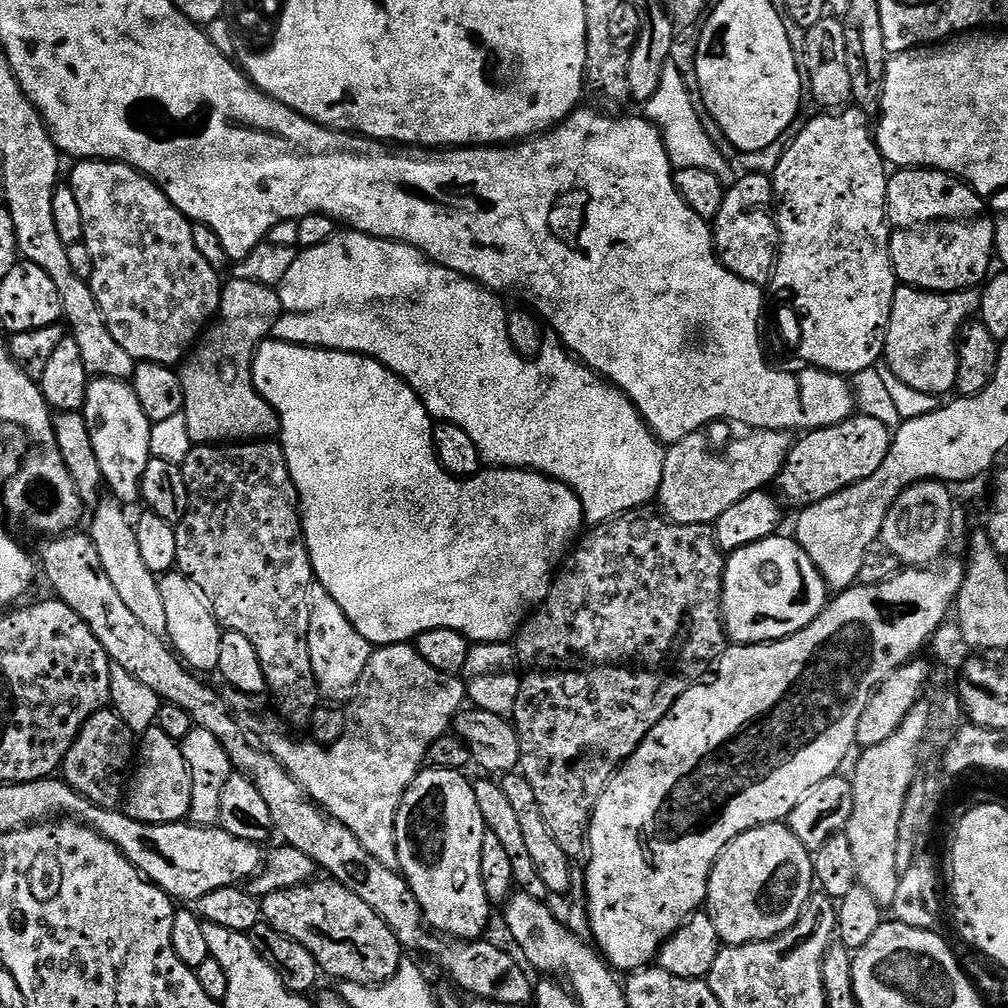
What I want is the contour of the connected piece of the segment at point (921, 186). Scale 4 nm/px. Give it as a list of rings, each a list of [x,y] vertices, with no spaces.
[[[901,168],[899,170],[893,171],[888,178],[888,223],[890,225],[890,243],[892,246],[892,265],[894,266],[894,270],[896,271],[897,281],[901,285],[910,287],[910,288],[921,288],[924,292],[962,292],[965,290],[975,289],[977,286],[983,285],[986,277],[989,275],[990,269],[988,267],[991,266],[992,260],[994,264],[994,249],[996,247],[996,222],[990,211],[989,205],[986,203],[985,197],[979,196],[977,192],[975,192],[971,186],[965,184],[963,180],[958,176],[953,176],[950,172],[938,172],[935,168]]]

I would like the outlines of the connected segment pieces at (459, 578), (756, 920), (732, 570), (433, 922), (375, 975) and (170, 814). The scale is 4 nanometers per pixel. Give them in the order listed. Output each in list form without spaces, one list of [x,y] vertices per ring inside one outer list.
[[[269,338],[260,345],[252,359],[252,381],[258,394],[266,398],[266,402],[270,402],[273,410],[280,415],[278,440],[286,454],[296,492],[300,495],[304,541],[312,559],[315,579],[319,587],[331,594],[338,606],[342,606],[342,614],[350,618],[354,630],[358,630],[362,638],[374,646],[407,644],[426,630],[449,628],[458,630],[472,642],[503,644],[519,633],[524,621],[550,594],[558,569],[565,563],[570,549],[577,543],[585,527],[582,502],[576,497],[573,488],[567,488],[562,481],[527,468],[495,466],[481,470],[461,482],[442,466],[432,433],[434,421],[418,394],[401,376],[394,375],[385,364],[379,364],[371,356],[358,356],[355,352],[332,352],[329,348],[309,348]]]
[[[787,823],[760,824],[748,832],[743,832],[734,842],[730,842],[716,859],[712,876],[708,880],[706,911],[725,945],[752,944],[756,940],[769,940],[782,934],[802,914],[806,902],[814,891],[812,871],[813,853],[789,830]]]
[[[777,534],[762,542],[754,542],[727,557],[722,611],[726,636],[732,644],[767,644],[769,640],[785,640],[787,636],[793,636],[810,626],[810,622],[814,622],[814,618],[818,618],[820,611],[828,605],[830,589],[824,575],[818,570],[810,554],[806,554],[806,550],[802,550],[802,546],[791,535],[784,535]]]
[[[425,767],[406,790],[396,819],[396,864],[410,890],[414,890],[418,906],[422,906],[425,924],[437,934],[465,942],[485,935],[488,915],[494,911],[486,886],[482,886],[482,842],[488,827],[484,824],[478,798],[474,798],[473,781],[466,777],[464,772]]]
[[[317,878],[310,884],[265,896],[262,916],[274,930],[306,946],[320,963],[321,973],[328,975],[329,972],[337,976],[337,981],[384,984],[400,969],[402,946],[394,930],[390,930],[358,894],[346,890],[337,880]]]
[[[158,726],[146,729],[139,737],[134,771],[126,788],[126,811],[130,818],[143,824],[179,824],[189,819],[192,775],[178,741]]]

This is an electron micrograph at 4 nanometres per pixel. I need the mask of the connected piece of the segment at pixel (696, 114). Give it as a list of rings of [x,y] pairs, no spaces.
[[[671,62],[662,70],[662,82],[658,82],[658,90],[654,90],[654,98],[643,101],[642,115],[660,132],[662,142],[666,146],[666,154],[670,158],[673,169],[696,167],[697,170],[710,170],[710,174],[718,174],[720,181],[731,186],[738,179],[738,172],[732,169],[725,153],[710,140],[706,127],[702,126],[702,112],[696,108],[696,100],[690,90],[686,90],[686,82],[681,72]]]

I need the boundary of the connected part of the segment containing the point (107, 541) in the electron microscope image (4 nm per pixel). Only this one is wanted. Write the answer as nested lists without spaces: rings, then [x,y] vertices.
[[[104,498],[101,499],[99,504],[95,505],[93,512],[96,513],[92,516],[90,535],[94,546],[98,546],[98,554],[102,557],[102,567],[106,569],[110,582],[114,582],[114,590],[118,590],[122,602],[126,602],[126,606],[132,611],[134,618],[138,618],[138,622],[142,622],[142,626],[146,626],[146,630],[150,630],[150,634],[167,637],[166,602],[162,602],[160,581],[157,573],[146,570],[146,562],[142,562],[142,550],[138,550],[138,538],[133,521],[131,519],[128,521],[128,516],[124,513],[127,512],[125,505],[115,498]]]

